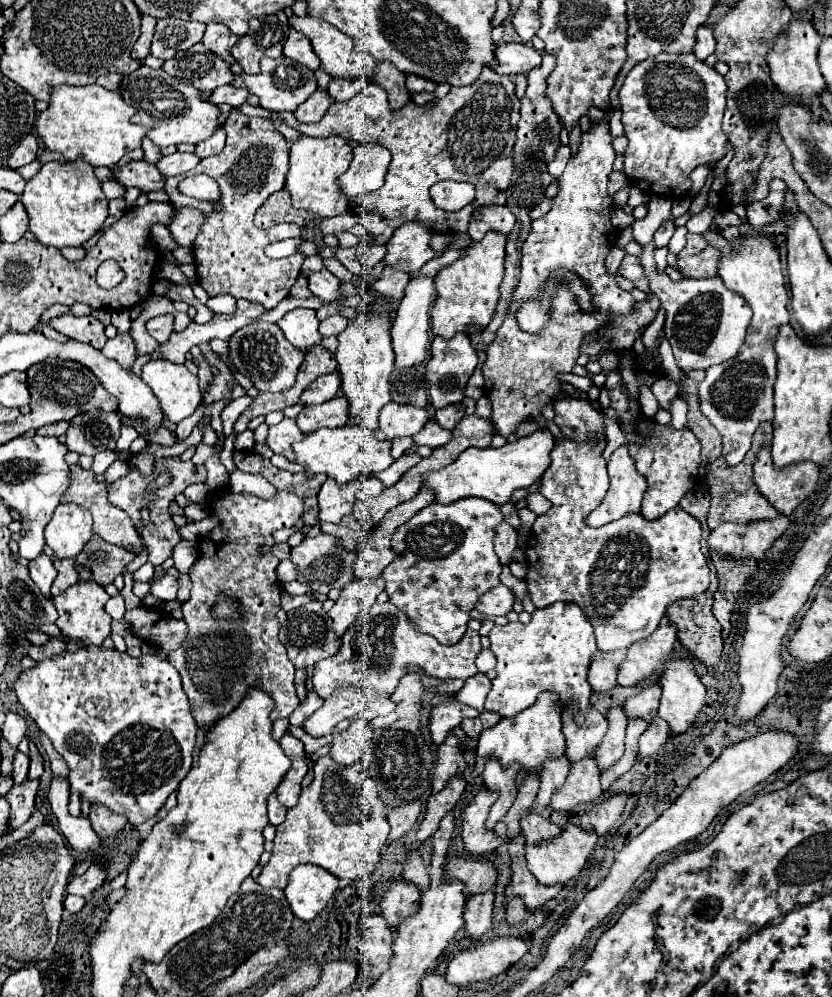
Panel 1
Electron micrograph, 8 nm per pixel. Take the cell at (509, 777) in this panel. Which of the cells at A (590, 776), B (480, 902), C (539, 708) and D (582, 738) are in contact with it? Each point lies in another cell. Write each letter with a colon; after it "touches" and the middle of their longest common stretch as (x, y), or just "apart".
A: apart
B: apart
C: touches (505, 767)
D: apart

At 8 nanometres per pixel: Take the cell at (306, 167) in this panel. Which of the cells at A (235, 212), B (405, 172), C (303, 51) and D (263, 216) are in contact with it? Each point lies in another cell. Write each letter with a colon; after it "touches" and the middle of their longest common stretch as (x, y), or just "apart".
A: touches (288, 164)
B: touches (326, 136)
C: apart
D: touches (298, 208)

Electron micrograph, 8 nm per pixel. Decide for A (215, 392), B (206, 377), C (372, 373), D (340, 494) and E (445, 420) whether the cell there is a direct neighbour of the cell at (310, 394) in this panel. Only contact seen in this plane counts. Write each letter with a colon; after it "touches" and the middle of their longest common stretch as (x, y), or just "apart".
A: apart
B: apart
C: touches (340, 382)
D: apart
E: apart

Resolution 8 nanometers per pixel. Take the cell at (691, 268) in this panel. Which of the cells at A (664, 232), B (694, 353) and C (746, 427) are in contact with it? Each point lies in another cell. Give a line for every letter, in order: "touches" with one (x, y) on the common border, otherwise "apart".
A: apart
B: touches (699, 278)
C: touches (720, 255)

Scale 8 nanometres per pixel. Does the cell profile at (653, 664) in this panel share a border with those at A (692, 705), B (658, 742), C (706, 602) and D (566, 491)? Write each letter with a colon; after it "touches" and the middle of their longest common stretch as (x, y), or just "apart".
A: touches (662, 667)
B: apart
C: touches (675, 628)
D: touches (649, 635)

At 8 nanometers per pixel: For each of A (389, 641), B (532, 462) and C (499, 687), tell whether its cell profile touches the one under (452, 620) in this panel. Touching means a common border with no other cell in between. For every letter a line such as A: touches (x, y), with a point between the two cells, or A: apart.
A: touches (424, 632)
B: touches (468, 497)
C: apart

